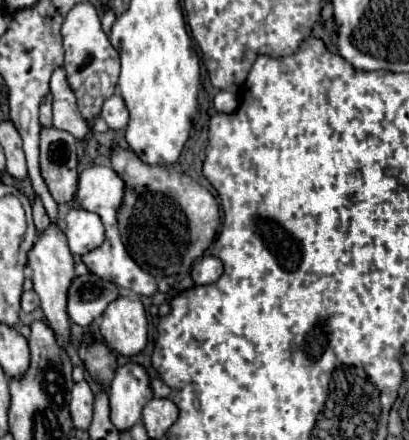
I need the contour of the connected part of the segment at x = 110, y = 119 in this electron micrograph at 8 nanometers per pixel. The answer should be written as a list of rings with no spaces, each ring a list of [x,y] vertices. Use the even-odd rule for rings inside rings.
[[[111,95],[103,107],[101,107],[101,117],[107,121],[109,129],[125,129],[127,121],[129,121],[129,113],[125,107],[125,101],[121,99],[121,95]]]

